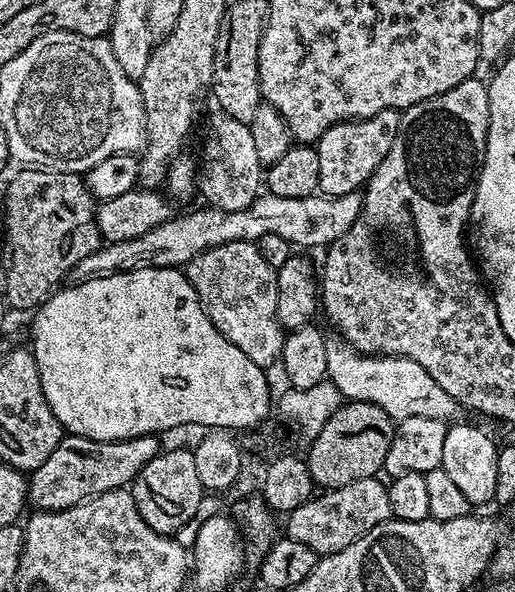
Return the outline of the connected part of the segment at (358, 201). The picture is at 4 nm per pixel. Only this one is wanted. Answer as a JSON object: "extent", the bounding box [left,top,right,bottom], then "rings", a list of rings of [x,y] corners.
{"extent":[69,191,363,282],"rings":[[[267,191],[259,194],[247,208],[242,211],[226,211],[203,207],[193,214],[188,213],[179,218],[170,218],[156,226],[142,237],[127,241],[103,244],[98,250],[78,261],[69,278],[73,282],[84,282],[100,275],[111,275],[117,271],[128,272],[146,268],[181,268],[187,266],[202,252],[230,241],[246,240],[259,242],[267,233],[277,234],[295,248],[331,246],[354,225],[361,213],[363,194],[351,191],[348,194],[327,196],[315,194],[310,197],[280,197]]]}

